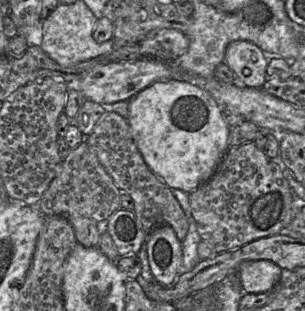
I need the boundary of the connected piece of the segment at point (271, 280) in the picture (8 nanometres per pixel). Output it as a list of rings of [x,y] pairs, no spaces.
[[[268,260],[244,261],[237,272],[244,293],[264,293],[281,281],[283,270]]]

